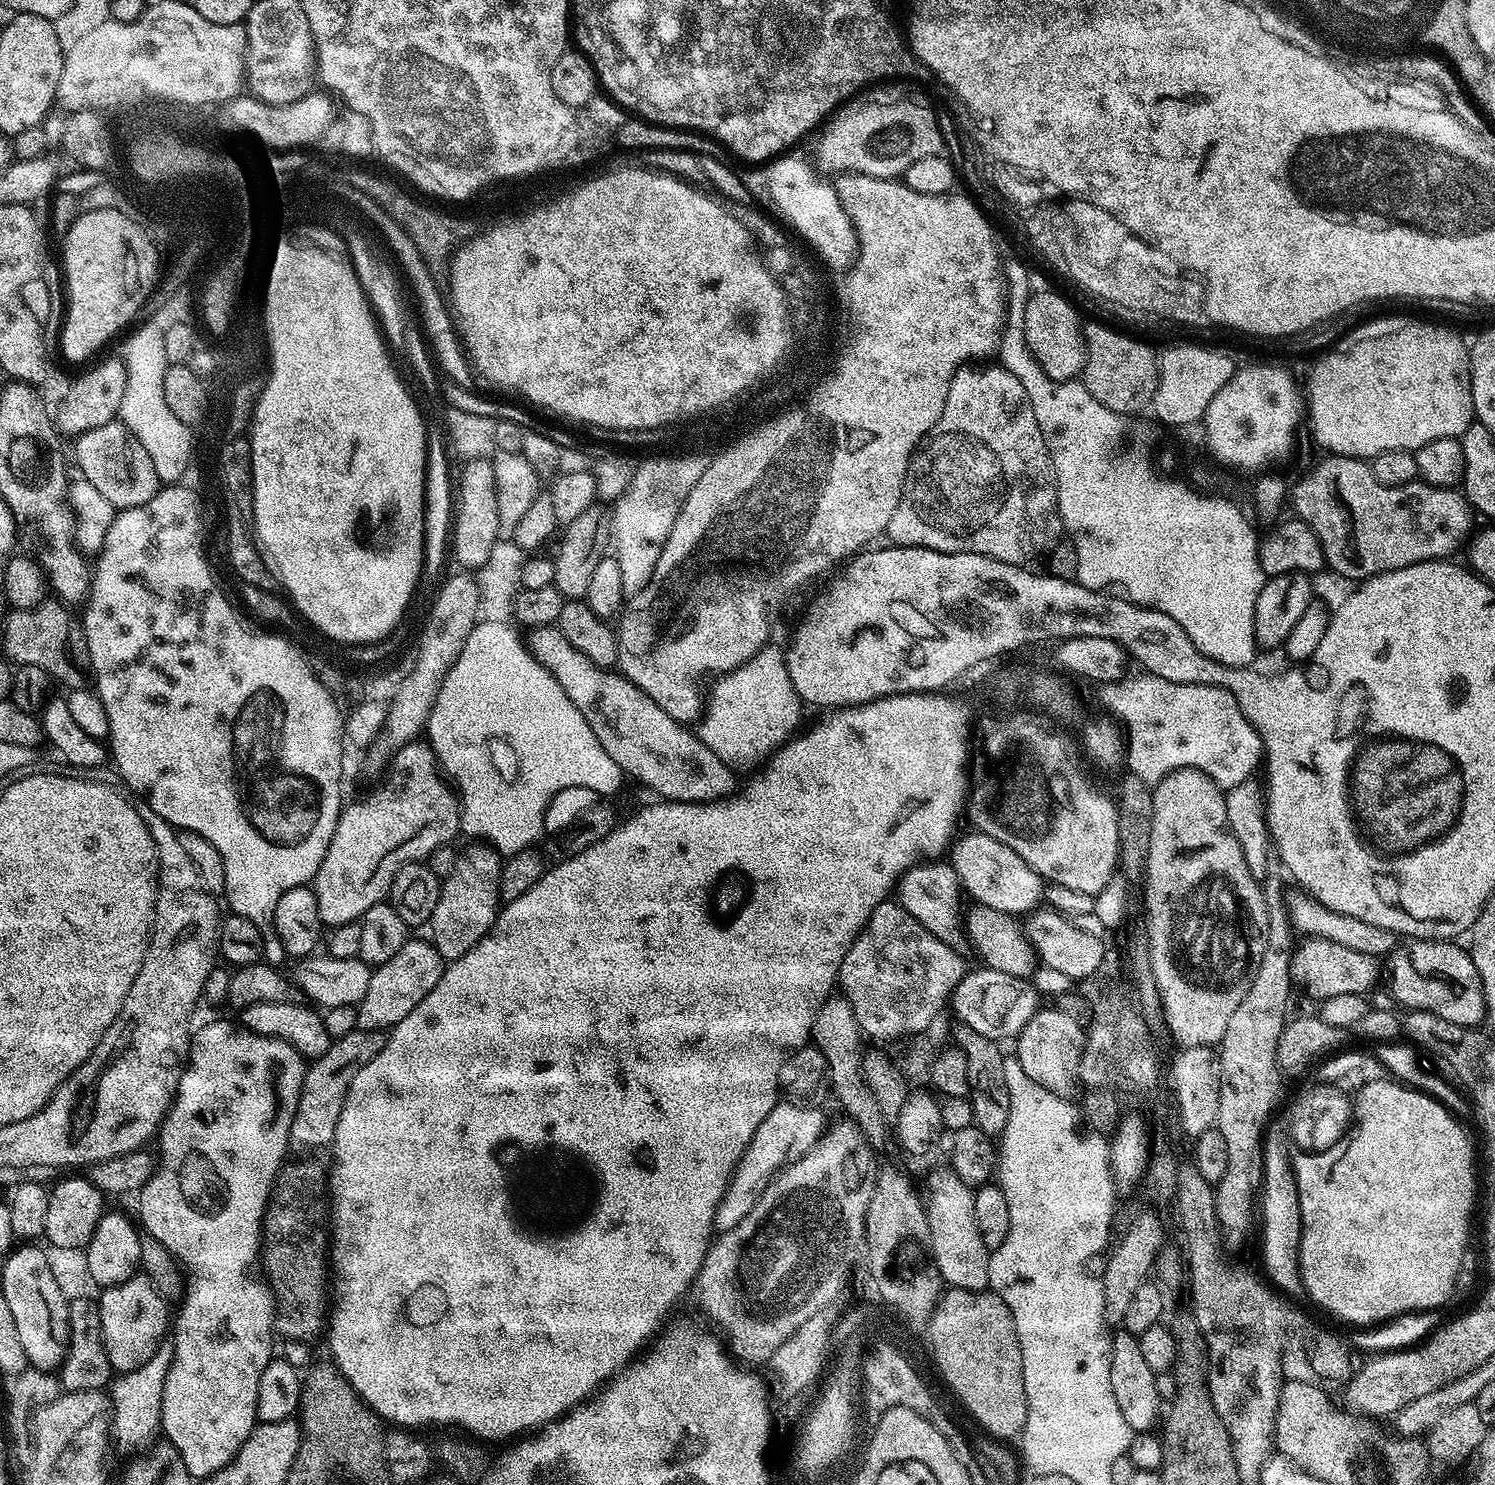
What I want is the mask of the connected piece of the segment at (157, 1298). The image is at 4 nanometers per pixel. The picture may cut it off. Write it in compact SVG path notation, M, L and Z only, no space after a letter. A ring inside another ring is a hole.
M137 1274L113 1288L103 1289L99 1293L100 1317L102 1318L102 1338L106 1346L108 1361L113 1373L123 1374L146 1366L150 1358L165 1343L170 1332L169 1301L161 1296L149 1276Z

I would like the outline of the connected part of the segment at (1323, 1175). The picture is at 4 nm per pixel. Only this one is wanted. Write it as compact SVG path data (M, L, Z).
M1381 1078L1378 1080L1369 1080L1368 1084L1362 1086L1354 1096L1354 1107L1356 1117L1351 1121L1348 1136L1344 1136L1341 1140L1337 1139L1332 1145L1323 1150L1313 1151L1311 1154L1300 1154L1292 1160L1292 1170L1296 1176L1296 1184L1298 1190L1298 1198L1300 1199L1301 1208L1301 1244L1300 1244L1300 1272L1301 1280L1304 1283L1304 1288L1307 1292L1307 1299L1312 1299L1314 1303L1321 1304L1328 1312L1333 1312L1340 1320L1349 1320L1354 1326L1372 1326L1377 1322L1391 1320L1395 1316L1400 1316L1404 1313L1422 1312L1425 1310L1440 1310L1444 1303L1451 1298L1456 1289L1456 1274L1460 1263L1462 1262L1465 1250L1469 1249L1468 1242L1468 1223L1472 1220L1472 1203L1476 1200L1476 1172L1472 1169L1472 1144L1468 1141L1468 1136L1462 1129L1456 1125L1456 1120L1439 1104L1436 1100L1431 1100L1428 1097L1429 1093L1424 1090L1417 1090L1412 1087L1407 1087L1402 1083L1397 1082L1392 1078Z

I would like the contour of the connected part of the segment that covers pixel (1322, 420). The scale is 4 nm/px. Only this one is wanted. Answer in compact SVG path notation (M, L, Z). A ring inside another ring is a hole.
M1384 316L1381 320L1372 320L1369 324L1360 324L1347 334L1341 335L1335 344L1321 351L1315 357L1316 365L1308 376L1306 384L1306 420L1312 423L1312 436L1328 454L1337 456L1354 456L1371 458L1382 454L1382 450L1406 450L1415 453L1416 449L1426 446L1442 438L1459 438L1474 422L1472 411L1472 383L1470 382L1470 366L1468 365L1469 345L1456 332L1443 328L1438 322L1415 320L1412 316ZM1416 332L1432 332L1432 348L1416 348Z

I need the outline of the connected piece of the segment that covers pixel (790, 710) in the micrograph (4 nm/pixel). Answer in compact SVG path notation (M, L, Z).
M772 647L761 648L744 664L723 673L712 693L707 693L698 720L700 741L737 774L763 765L801 727L802 701L790 682L785 653Z

